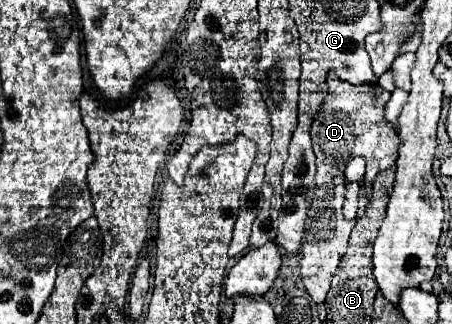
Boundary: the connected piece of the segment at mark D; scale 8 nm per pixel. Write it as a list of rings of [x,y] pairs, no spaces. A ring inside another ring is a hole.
[[[329,72],[327,86],[329,86],[329,94],[325,98],[325,104],[317,112],[311,126],[313,150],[317,156],[315,194],[313,194],[313,202],[309,204],[307,222],[305,222],[307,226],[305,240],[301,242],[301,252],[298,256],[303,284],[309,296],[317,304],[325,300],[331,278],[348,246],[349,234],[358,218],[365,213],[368,194],[372,192],[372,182],[378,173],[390,169],[396,163],[397,144],[399,144],[397,130],[383,118],[383,108],[391,96],[387,90],[383,90],[377,84],[353,86],[349,82],[339,80],[335,72]],[[355,156],[365,158],[367,167],[364,183],[361,184],[357,216],[353,220],[347,220],[341,210],[345,202],[345,186],[347,186],[345,166]]]

